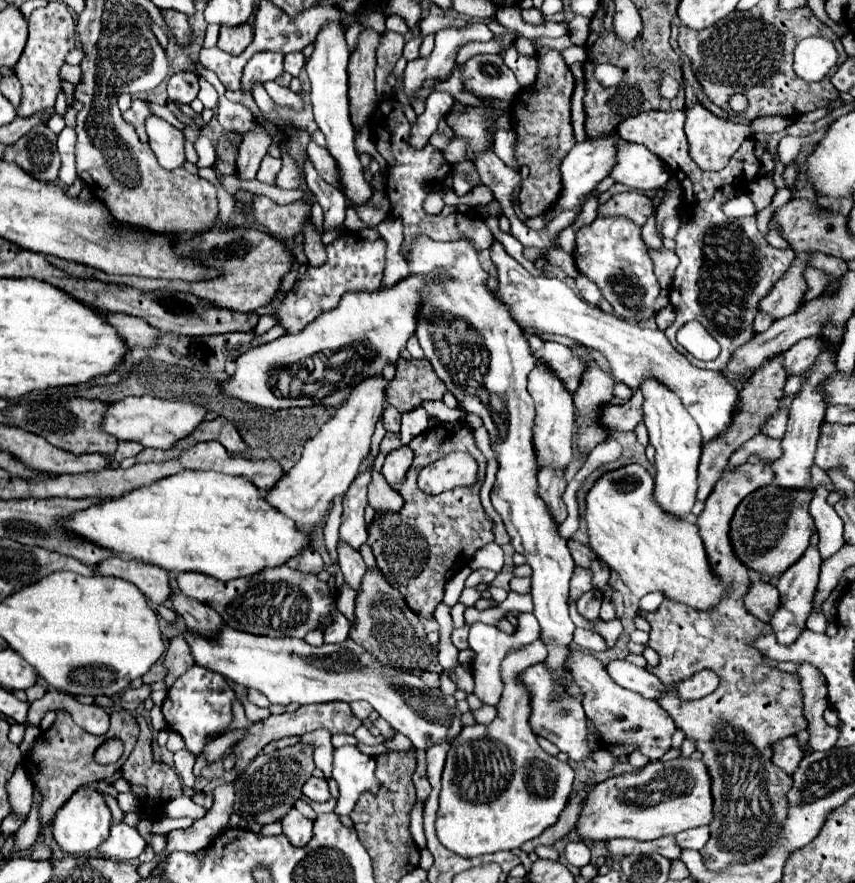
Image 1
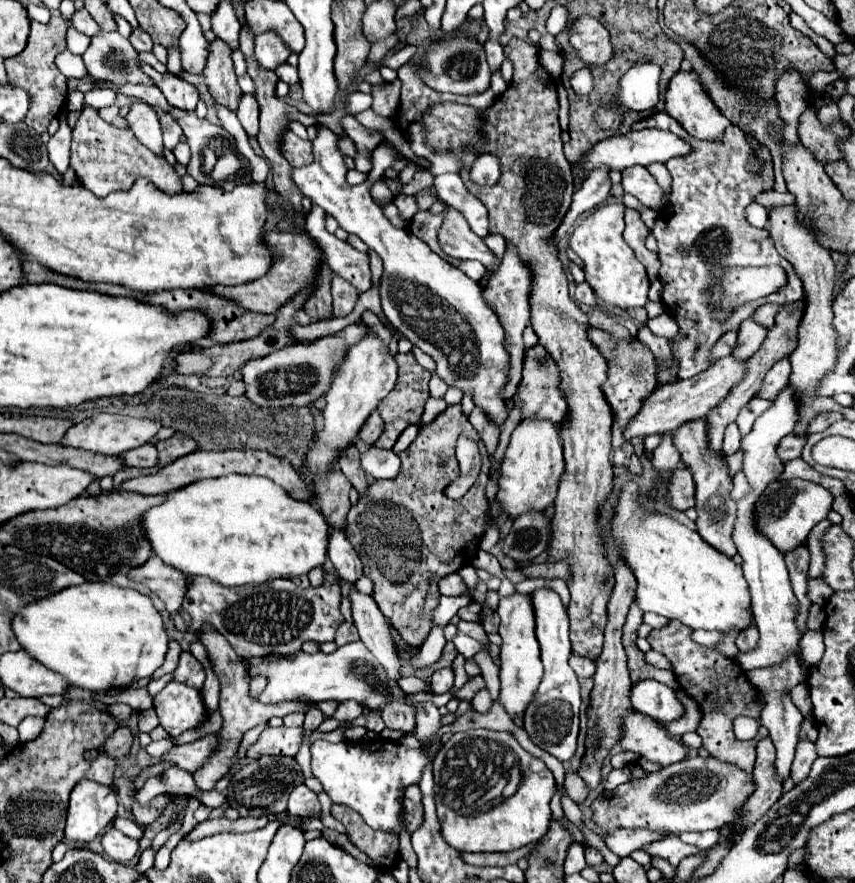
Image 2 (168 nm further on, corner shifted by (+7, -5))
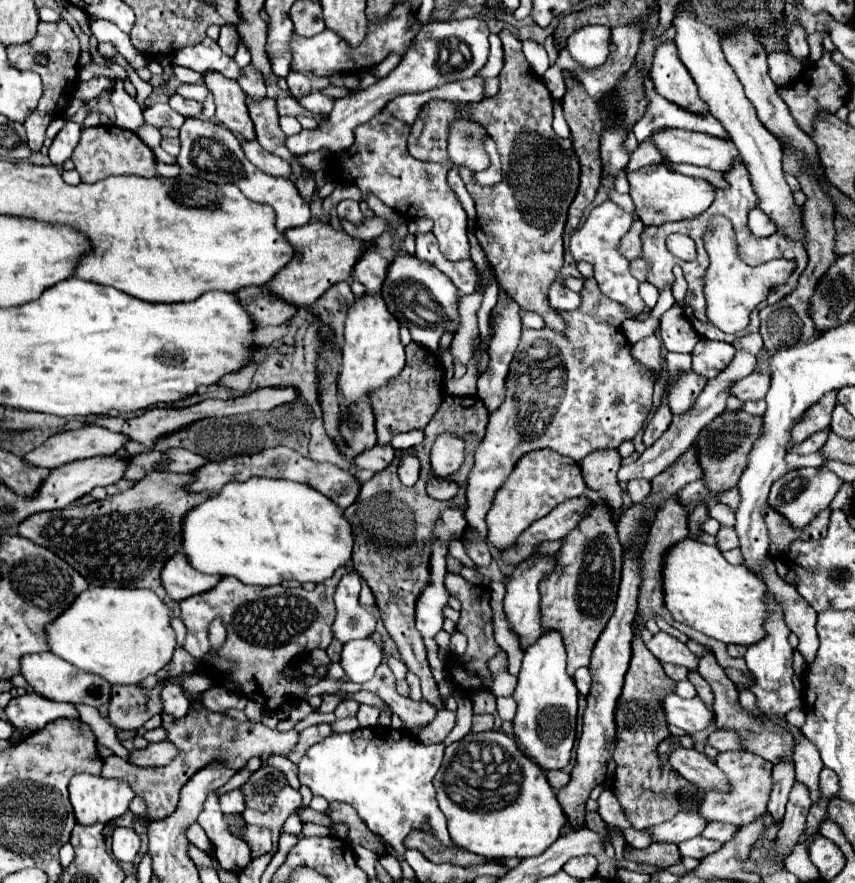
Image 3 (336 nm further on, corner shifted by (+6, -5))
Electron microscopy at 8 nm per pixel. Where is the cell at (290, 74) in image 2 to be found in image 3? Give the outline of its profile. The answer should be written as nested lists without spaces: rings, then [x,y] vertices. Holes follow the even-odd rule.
[[[291,71],[291,73],[289,73],[289,77],[287,77],[287,85],[289,85],[291,95],[293,95],[295,99],[305,97],[305,95],[309,95],[309,93],[311,93],[309,77],[307,77],[307,75],[303,75],[303,73],[295,73],[295,71]]]

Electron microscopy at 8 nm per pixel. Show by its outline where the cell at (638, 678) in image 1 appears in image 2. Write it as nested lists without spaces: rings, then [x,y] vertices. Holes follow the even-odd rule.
[[[642,679],[636,685],[632,685],[628,697],[636,711],[642,711],[662,723],[682,715],[682,705],[676,699],[674,689],[654,679]]]

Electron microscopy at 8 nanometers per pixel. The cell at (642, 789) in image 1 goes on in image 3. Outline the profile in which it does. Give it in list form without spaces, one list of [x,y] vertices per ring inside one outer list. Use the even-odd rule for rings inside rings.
[[[725,751],[719,753],[715,759],[717,767],[731,779],[733,791],[727,795],[719,793],[703,793],[703,799],[697,807],[697,811],[707,819],[707,821],[725,821],[725,823],[735,823],[735,825],[749,825],[757,817],[761,817],[767,811],[769,795],[773,789],[773,779],[771,779],[771,769],[773,765],[749,751]]]

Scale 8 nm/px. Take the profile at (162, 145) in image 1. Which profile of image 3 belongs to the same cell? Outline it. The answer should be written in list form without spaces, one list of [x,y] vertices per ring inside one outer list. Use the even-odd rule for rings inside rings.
[[[117,81],[117,83],[113,85],[113,89],[111,89],[111,99],[109,99],[109,101],[111,101],[111,105],[113,105],[113,109],[115,109],[115,115],[117,115],[117,121],[115,121],[117,127],[135,131],[137,127],[145,125],[145,121],[143,121],[143,111],[139,109],[137,101],[135,101],[129,93],[125,93],[121,81]]]

